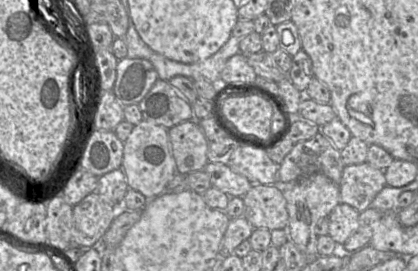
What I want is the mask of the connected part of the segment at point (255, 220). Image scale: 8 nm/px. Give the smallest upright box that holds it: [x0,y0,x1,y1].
[243,184,288,229]

